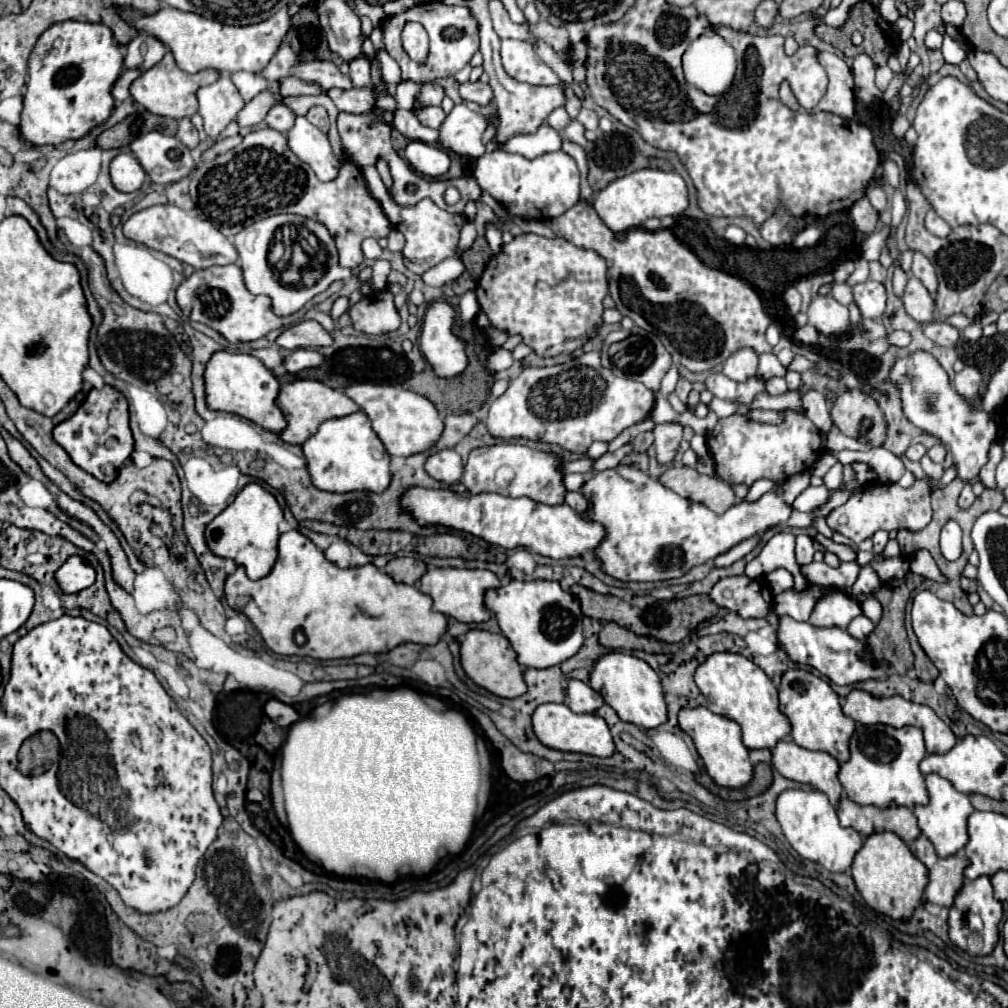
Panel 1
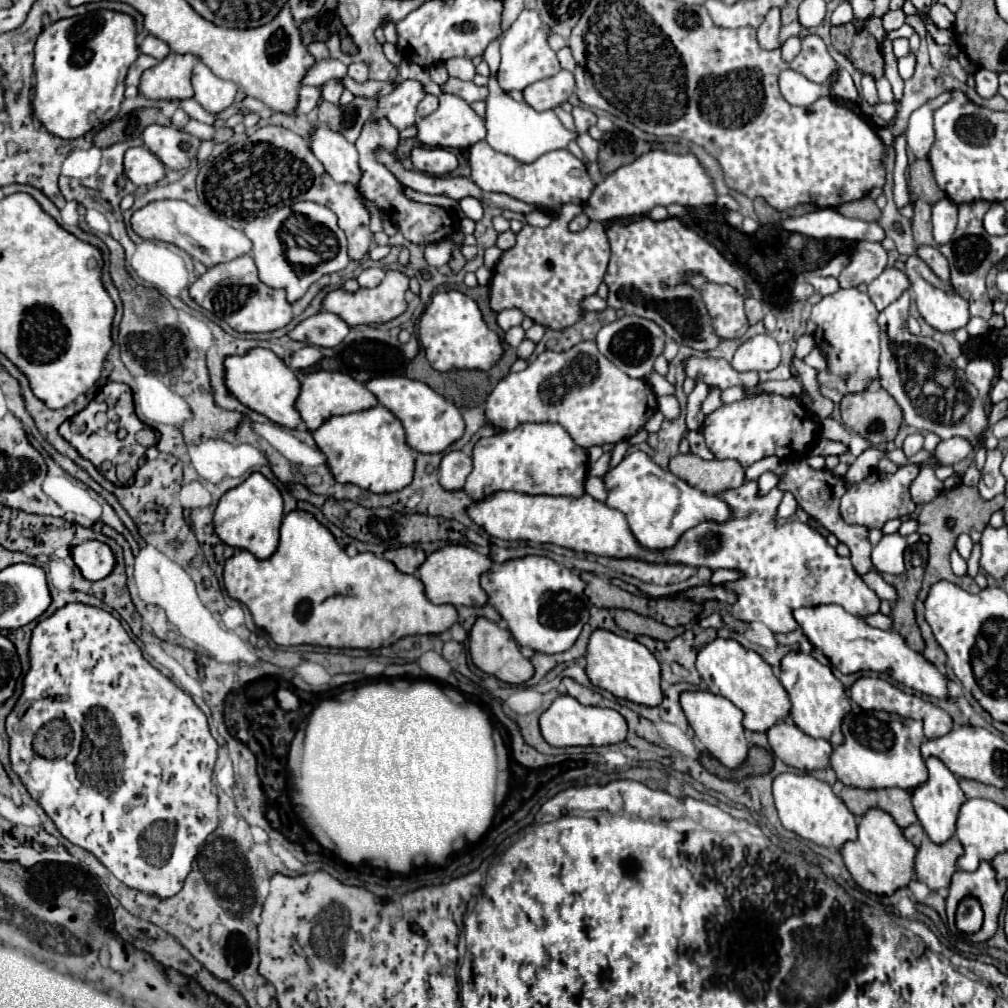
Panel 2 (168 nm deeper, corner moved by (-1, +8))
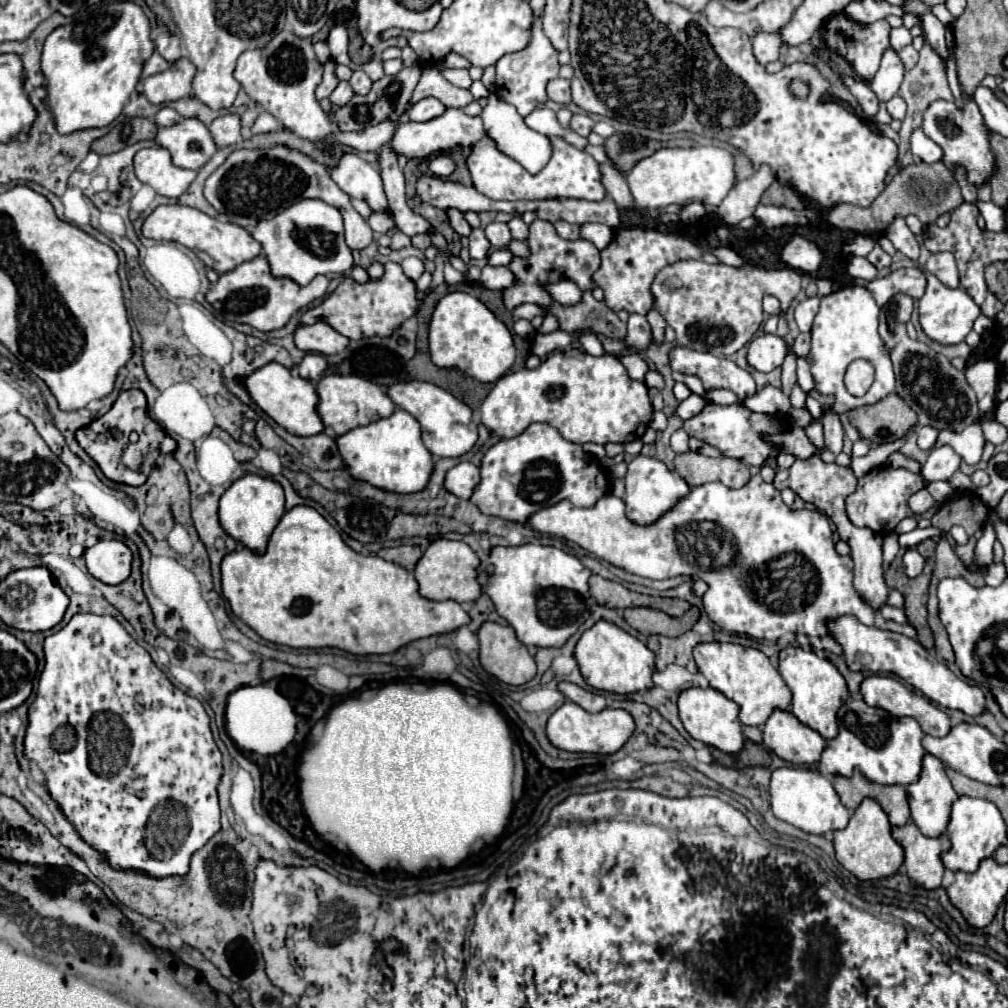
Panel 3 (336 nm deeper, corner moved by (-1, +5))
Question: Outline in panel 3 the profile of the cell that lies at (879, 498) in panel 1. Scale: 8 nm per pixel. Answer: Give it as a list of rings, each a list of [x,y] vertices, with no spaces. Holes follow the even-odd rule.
[[[880,465],[858,479],[856,491],[846,497],[846,515],[856,527],[868,527],[874,533],[882,535],[892,533],[898,521],[914,515],[908,507],[908,497],[924,485],[926,481],[918,473],[912,473],[908,469],[894,469],[890,465]]]

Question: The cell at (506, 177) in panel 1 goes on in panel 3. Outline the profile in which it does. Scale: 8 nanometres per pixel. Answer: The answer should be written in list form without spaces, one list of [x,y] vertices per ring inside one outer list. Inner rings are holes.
[[[482,137],[474,147],[466,161],[468,171],[472,175],[474,187],[490,197],[490,199],[506,199],[506,201],[518,201],[518,199],[586,199],[586,201],[602,201],[606,197],[604,185],[602,185],[602,173],[600,165],[586,153],[576,149],[574,145],[566,143],[560,137],[552,139],[552,157],[548,165],[538,173],[530,175],[522,165],[512,161],[510,157],[504,157],[494,141],[490,137]]]

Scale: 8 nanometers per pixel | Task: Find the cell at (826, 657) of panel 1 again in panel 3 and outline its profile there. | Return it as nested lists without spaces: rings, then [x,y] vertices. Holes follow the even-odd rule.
[[[852,615],[828,619],[826,627],[830,635],[836,639],[836,643],[842,647],[842,657],[850,671],[860,671],[864,675],[894,673],[900,679],[904,679],[908,685],[912,685],[914,689],[922,691],[930,701],[936,701],[938,705],[946,709],[958,709],[958,711],[964,711],[966,715],[980,715],[984,711],[982,689],[958,679],[944,663],[937,659],[935,649],[928,651],[914,639],[892,633],[892,631],[866,627]]]

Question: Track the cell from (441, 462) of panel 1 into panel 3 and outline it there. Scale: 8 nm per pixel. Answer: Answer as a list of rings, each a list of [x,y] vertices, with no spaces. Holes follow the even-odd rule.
[[[462,461],[456,467],[448,469],[448,473],[444,477],[444,487],[452,495],[456,495],[460,499],[468,499],[476,487],[478,479],[480,479],[478,467],[468,461]]]

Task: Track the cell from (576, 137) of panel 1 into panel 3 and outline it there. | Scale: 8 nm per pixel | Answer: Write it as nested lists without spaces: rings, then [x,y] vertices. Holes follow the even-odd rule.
[[[600,163],[602,169],[602,183],[606,187],[606,193],[614,199],[614,203],[622,209],[632,207],[632,195],[628,193],[628,183],[620,171],[616,171],[610,163]]]

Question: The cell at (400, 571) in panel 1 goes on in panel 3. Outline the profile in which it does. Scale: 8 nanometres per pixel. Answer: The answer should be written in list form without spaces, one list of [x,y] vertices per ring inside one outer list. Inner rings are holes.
[[[400,545],[400,547],[392,547],[392,549],[380,549],[378,555],[386,561],[402,565],[406,571],[414,571],[416,563],[422,557],[422,551],[414,545]]]

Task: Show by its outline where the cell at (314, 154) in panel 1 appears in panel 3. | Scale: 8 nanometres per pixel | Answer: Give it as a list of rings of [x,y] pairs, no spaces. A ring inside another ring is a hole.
[[[344,153],[340,163],[330,169],[334,183],[350,197],[364,199],[374,211],[386,211],[386,197],[380,173],[374,165],[354,153]]]

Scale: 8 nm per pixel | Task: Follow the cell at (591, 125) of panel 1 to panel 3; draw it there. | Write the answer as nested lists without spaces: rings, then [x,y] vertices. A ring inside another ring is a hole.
[[[584,113],[582,115],[574,115],[572,121],[570,121],[570,129],[576,131],[578,135],[582,135],[582,137],[588,137],[592,127],[594,127],[594,121],[588,115],[584,115]]]

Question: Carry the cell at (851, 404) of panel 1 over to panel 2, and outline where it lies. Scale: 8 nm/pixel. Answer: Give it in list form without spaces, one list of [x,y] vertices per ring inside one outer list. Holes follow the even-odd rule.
[[[884,388],[846,394],[840,402],[840,410],[844,426],[874,446],[894,440],[902,424],[902,410]]]

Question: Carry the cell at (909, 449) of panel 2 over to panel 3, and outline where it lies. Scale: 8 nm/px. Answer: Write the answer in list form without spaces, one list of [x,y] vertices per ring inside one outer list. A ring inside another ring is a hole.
[[[918,427],[916,429],[916,433],[920,433],[920,437],[918,437],[918,447],[920,449],[932,449],[934,447],[934,441],[936,441],[936,429],[934,427]]]

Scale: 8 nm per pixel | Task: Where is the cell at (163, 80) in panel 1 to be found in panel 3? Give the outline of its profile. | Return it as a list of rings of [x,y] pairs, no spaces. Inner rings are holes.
[[[188,57],[174,61],[164,73],[156,73],[144,79],[144,95],[150,103],[170,103],[190,95],[190,83],[194,79],[196,67]]]

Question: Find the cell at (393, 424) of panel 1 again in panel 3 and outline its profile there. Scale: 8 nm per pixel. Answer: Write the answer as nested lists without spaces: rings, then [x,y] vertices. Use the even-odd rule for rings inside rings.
[[[406,381],[396,383],[386,389],[386,395],[394,401],[394,405],[406,413],[410,413],[422,427],[422,443],[436,457],[460,457],[472,449],[478,439],[476,423],[472,421],[472,409],[452,397],[448,391],[424,383],[424,381]]]

